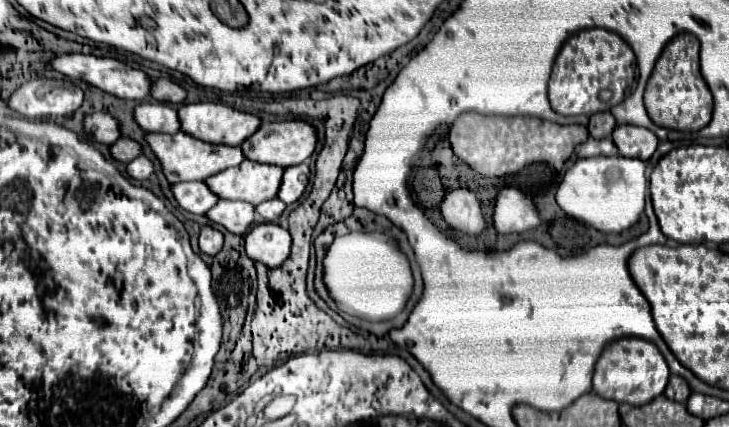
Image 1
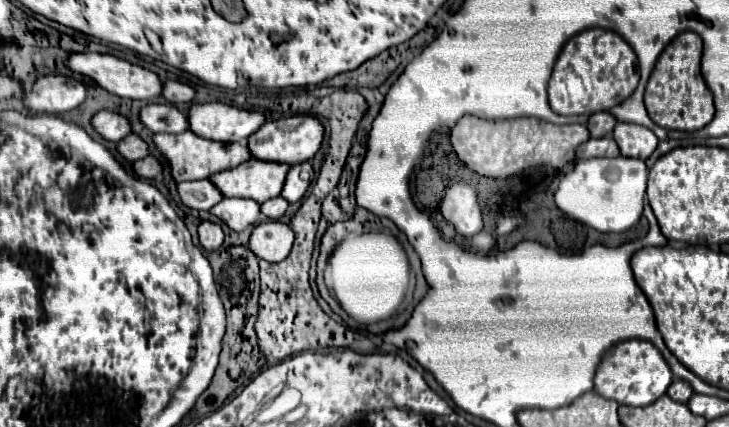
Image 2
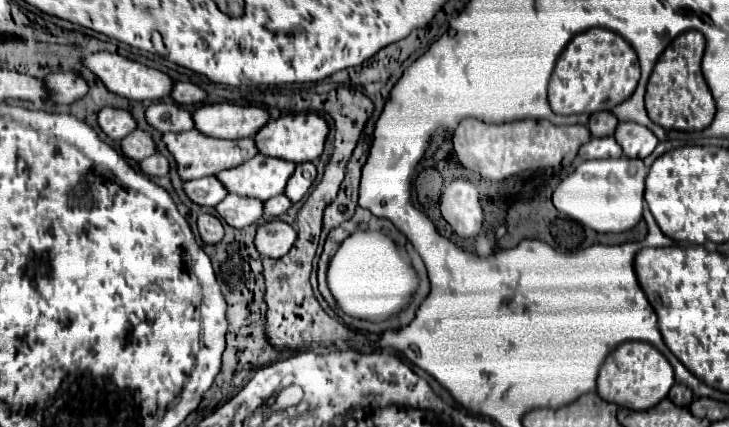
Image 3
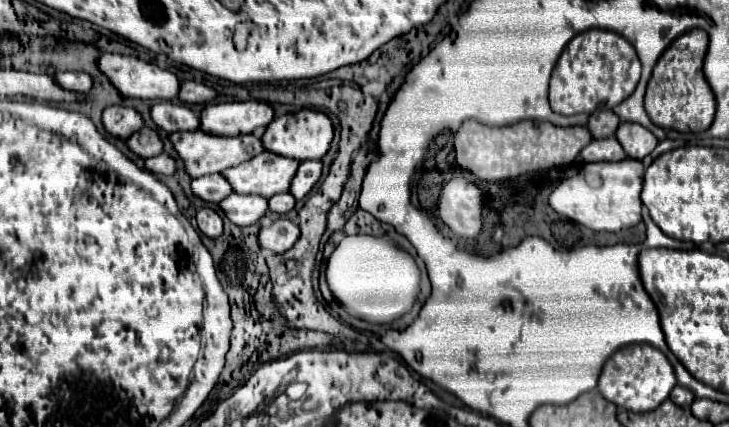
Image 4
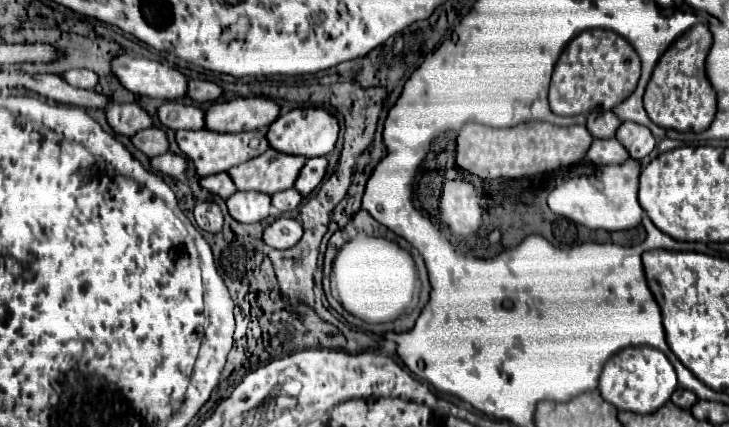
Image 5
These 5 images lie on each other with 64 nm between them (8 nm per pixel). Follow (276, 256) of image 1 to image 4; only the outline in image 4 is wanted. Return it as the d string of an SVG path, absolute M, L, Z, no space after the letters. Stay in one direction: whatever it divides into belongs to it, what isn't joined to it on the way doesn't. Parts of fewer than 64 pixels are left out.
M278 218L274 220L270 226L262 226L258 232L258 244L264 250L270 250L274 254L284 254L286 250L290 250L294 246L294 242L300 236L300 228L286 220L286 218Z

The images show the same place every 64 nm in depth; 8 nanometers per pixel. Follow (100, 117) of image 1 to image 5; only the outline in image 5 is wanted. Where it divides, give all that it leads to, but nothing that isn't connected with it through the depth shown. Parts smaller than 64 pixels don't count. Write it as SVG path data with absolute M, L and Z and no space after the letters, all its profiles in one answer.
M110 104L106 108L106 122L116 134L134 136L138 130L150 128L152 120L138 104Z

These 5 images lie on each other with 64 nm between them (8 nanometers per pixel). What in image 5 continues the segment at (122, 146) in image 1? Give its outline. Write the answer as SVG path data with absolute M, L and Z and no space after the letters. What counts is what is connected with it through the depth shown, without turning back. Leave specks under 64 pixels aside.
M154 126L152 128L146 128L146 130L138 132L138 134L134 134L130 140L148 158L154 158L154 156L160 156L160 154L168 152L166 134L160 128L154 128Z

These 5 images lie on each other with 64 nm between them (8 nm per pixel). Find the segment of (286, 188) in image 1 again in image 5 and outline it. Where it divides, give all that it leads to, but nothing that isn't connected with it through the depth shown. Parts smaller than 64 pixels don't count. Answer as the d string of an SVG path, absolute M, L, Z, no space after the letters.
M310 158L304 168L300 170L300 178L296 180L294 188L302 194L302 196L308 196L318 184L320 180L324 178L324 172L326 172L326 158Z

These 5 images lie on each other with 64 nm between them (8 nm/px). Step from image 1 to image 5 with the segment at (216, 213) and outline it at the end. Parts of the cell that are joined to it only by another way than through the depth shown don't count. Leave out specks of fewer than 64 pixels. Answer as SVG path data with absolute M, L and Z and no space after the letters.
M236 192L226 200L230 216L240 224L254 224L270 214L270 196L262 192Z

